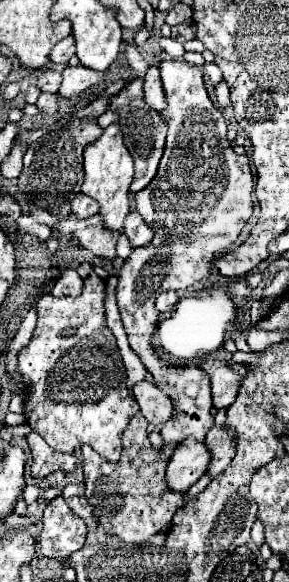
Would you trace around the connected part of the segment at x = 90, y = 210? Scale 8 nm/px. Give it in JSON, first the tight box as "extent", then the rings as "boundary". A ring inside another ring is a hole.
{"extent":[71,194,99,218],"boundary":[[[85,194],[75,196],[71,200],[71,208],[73,208],[73,214],[77,218],[91,218],[91,216],[95,216],[99,212],[99,204],[93,198],[85,196]]]}

